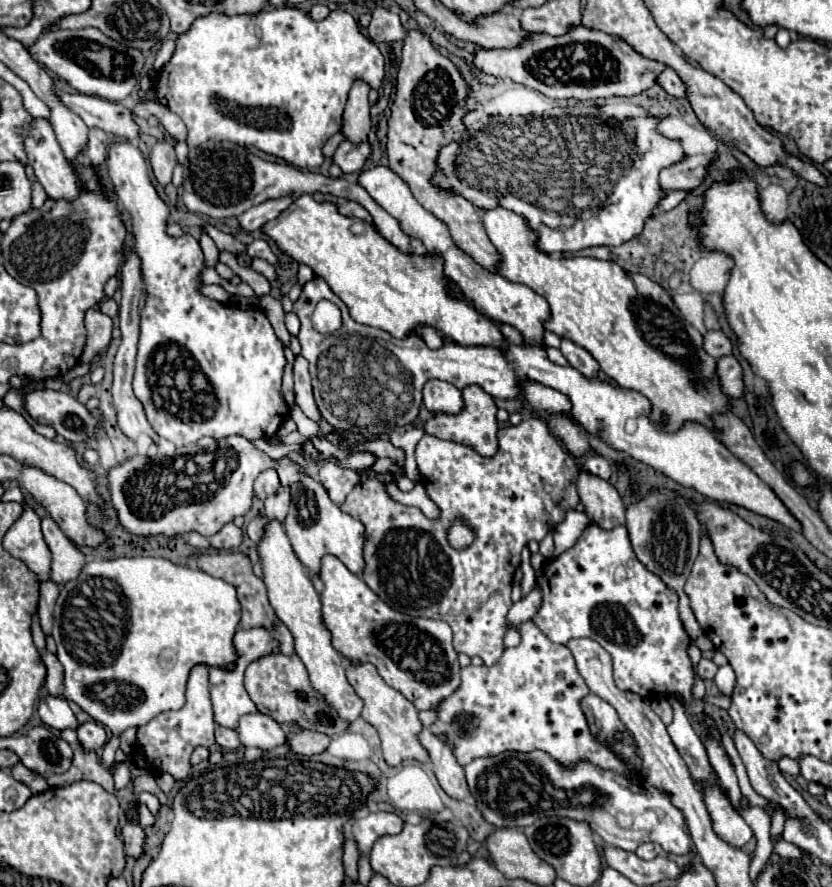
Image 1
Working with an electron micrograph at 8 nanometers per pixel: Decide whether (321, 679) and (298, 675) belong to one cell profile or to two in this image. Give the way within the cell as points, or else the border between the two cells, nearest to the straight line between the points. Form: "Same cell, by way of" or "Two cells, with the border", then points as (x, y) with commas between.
Two cells, with the border (296, 654), (300, 656), (304, 666), (308, 669), (312, 688), (322, 695), (322, 698), (336, 710), (337, 715), (342, 720), (347, 720), (349, 723)

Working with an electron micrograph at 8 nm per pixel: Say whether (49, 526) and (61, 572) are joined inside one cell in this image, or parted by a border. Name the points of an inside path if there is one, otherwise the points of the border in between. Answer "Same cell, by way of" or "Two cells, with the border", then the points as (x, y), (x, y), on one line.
Same cell, by way of (69, 557)

